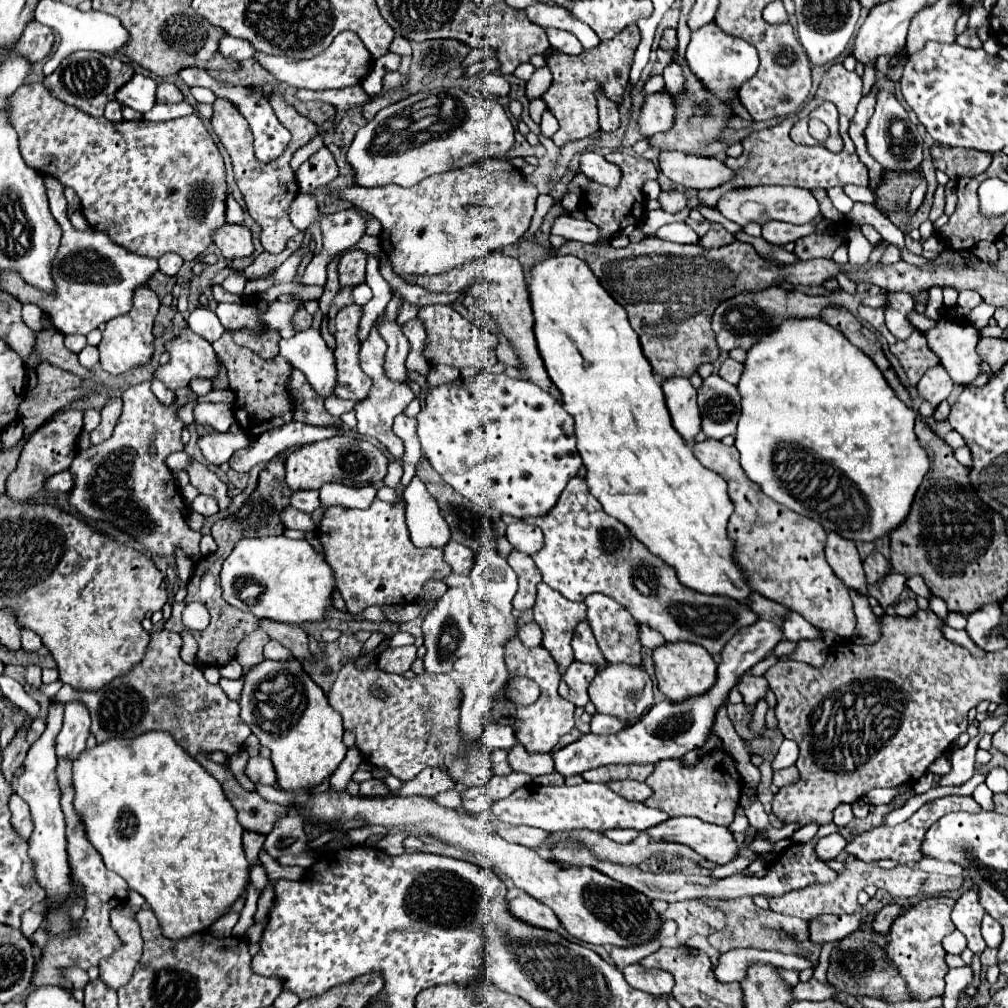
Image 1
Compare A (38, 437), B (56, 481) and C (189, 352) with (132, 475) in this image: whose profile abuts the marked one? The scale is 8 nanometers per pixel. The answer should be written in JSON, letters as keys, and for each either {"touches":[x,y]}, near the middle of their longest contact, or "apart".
{"A":{"touches":[72,459]},"B":{"touches":[71,479]},"C":{"touches":[181,387]}}

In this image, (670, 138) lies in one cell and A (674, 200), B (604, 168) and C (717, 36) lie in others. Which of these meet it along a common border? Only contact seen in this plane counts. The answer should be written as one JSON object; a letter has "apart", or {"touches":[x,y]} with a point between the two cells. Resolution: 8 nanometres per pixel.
{"A":"apart","B":"apart","C":{"touches":[705,88]}}

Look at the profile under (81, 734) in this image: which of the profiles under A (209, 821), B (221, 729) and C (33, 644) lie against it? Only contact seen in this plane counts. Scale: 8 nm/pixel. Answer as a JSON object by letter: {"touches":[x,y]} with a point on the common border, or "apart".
{"A":{"touches":[79,754]},"B":{"touches":[86,708]},"C":"apart"}

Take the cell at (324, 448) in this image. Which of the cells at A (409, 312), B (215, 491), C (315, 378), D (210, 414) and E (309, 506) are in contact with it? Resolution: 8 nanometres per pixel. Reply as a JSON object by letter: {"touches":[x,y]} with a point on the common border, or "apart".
{"A":"apart","B":"apart","C":"apart","D":"apart","E":{"touches":[306,489]}}

